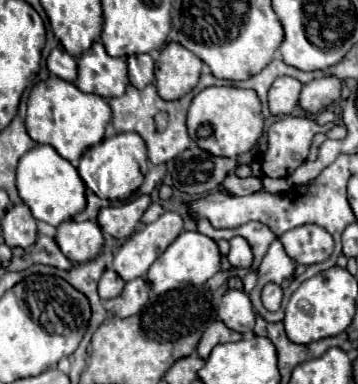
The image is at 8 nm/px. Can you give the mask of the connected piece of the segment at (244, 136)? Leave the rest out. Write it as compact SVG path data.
M207 87L197 93L187 113L189 137L207 153L237 159L247 153L263 133L261 103L251 89L239 87Z

